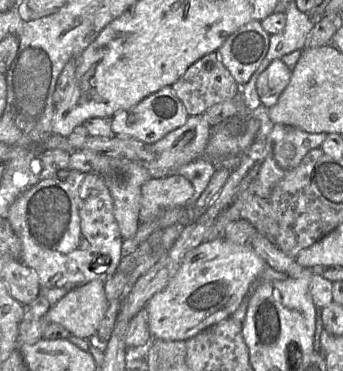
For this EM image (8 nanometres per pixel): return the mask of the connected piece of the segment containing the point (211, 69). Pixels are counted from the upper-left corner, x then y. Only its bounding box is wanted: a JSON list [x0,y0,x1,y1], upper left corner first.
[171,52,239,116]

